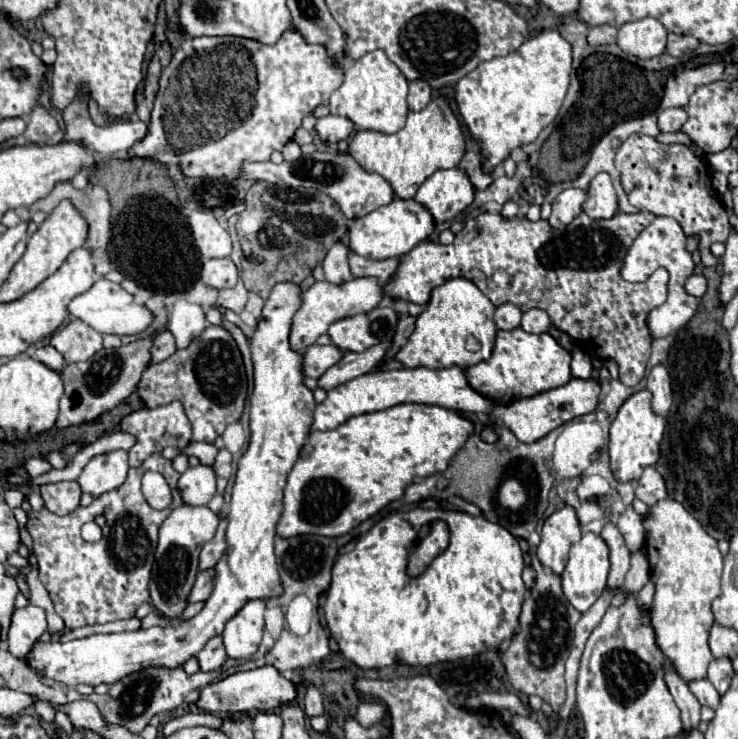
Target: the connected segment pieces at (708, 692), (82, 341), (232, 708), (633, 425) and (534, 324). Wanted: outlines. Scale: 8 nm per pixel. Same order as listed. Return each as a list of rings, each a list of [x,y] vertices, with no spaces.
[[[700,679],[700,681],[690,681],[690,691],[698,697],[698,701],[702,705],[708,705],[712,709],[718,707],[718,701],[720,701],[720,695],[716,693],[714,685],[708,681],[708,679]]]
[[[74,319],[52,335],[50,345],[64,357],[66,363],[76,363],[90,359],[102,349],[102,335],[80,319]]]
[[[266,665],[252,671],[234,673],[218,683],[212,683],[200,691],[196,705],[208,713],[244,713],[244,711],[274,711],[280,705],[288,705],[296,699],[296,685],[288,681],[278,669]]]
[[[646,389],[634,393],[632,397],[624,401],[616,419],[610,425],[610,445],[608,445],[610,447],[610,469],[614,473],[614,479],[620,483],[636,481],[642,475],[642,471],[654,465],[660,457],[660,441],[662,441],[666,421],[664,417],[656,415],[650,409],[650,399],[652,399],[652,393]]]
[[[530,309],[522,315],[522,329],[526,333],[546,333],[550,329],[550,317],[542,309]]]

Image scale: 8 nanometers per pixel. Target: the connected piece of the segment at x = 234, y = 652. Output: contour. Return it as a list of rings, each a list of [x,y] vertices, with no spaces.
[[[262,599],[248,601],[228,623],[222,633],[226,653],[230,659],[248,659],[256,653],[264,633],[264,609]]]

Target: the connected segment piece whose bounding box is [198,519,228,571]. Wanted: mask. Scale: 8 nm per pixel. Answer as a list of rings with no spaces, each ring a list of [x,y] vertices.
[[[222,519],[220,525],[218,525],[218,531],[216,531],[216,535],[214,535],[214,539],[210,539],[208,543],[204,543],[204,547],[202,547],[202,551],[200,551],[198,571],[212,569],[212,567],[220,561],[222,553],[226,551],[226,525],[228,525],[228,521]]]

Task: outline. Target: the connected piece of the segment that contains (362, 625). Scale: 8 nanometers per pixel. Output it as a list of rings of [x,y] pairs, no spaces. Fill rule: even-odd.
[[[416,507],[416,509],[410,509],[410,511],[404,511],[404,513],[392,513],[378,520],[378,523],[368,531],[365,535],[356,539],[356,547],[353,551],[350,551],[348,555],[342,555],[336,563],[334,563],[334,569],[332,569],[332,583],[330,583],[330,589],[326,593],[326,603],[324,603],[324,619],[326,619],[326,627],[330,631],[330,637],[334,637],[334,641],[338,643],[342,655],[352,661],[354,665],[358,665],[360,669],[380,669],[380,667],[388,667],[392,663],[406,663],[406,665],[412,665],[412,667],[428,667],[428,665],[436,665],[436,663],[452,662],[456,663],[466,659],[466,663],[470,663],[474,657],[486,651],[488,648],[497,648],[501,642],[512,637],[516,627],[519,625],[520,607],[522,607],[522,601],[524,601],[524,593],[526,593],[526,587],[524,587],[524,581],[522,581],[522,569],[524,569],[524,555],[522,555],[522,549],[516,541],[514,535],[510,535],[504,527],[496,525],[496,523],[490,523],[486,521],[482,515],[480,517],[472,517],[468,513],[460,513],[460,511],[442,511],[442,509],[422,509],[422,507]],[[432,519],[442,519],[446,521],[448,529],[450,529],[450,545],[444,553],[438,555],[438,559],[434,559],[430,563],[430,567],[416,579],[408,577],[406,573],[406,563],[408,563],[408,537],[406,533],[412,533],[412,527],[410,525],[424,525]]]

